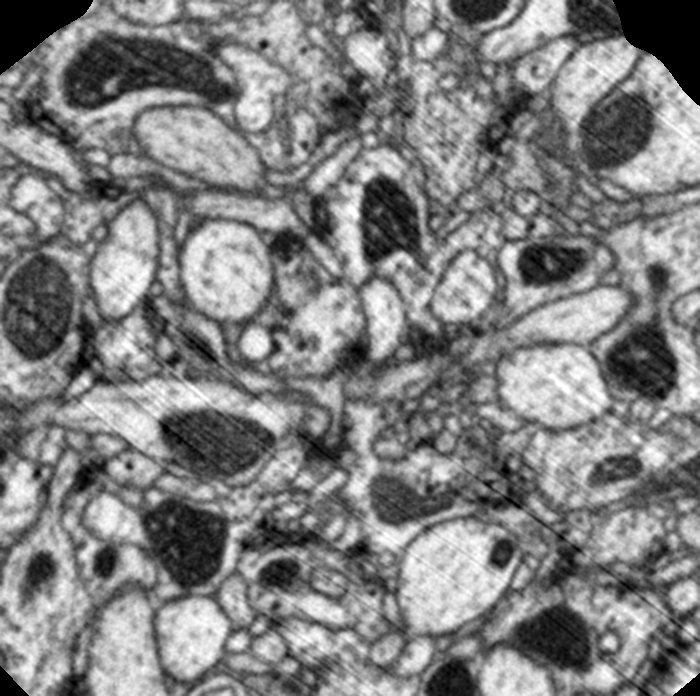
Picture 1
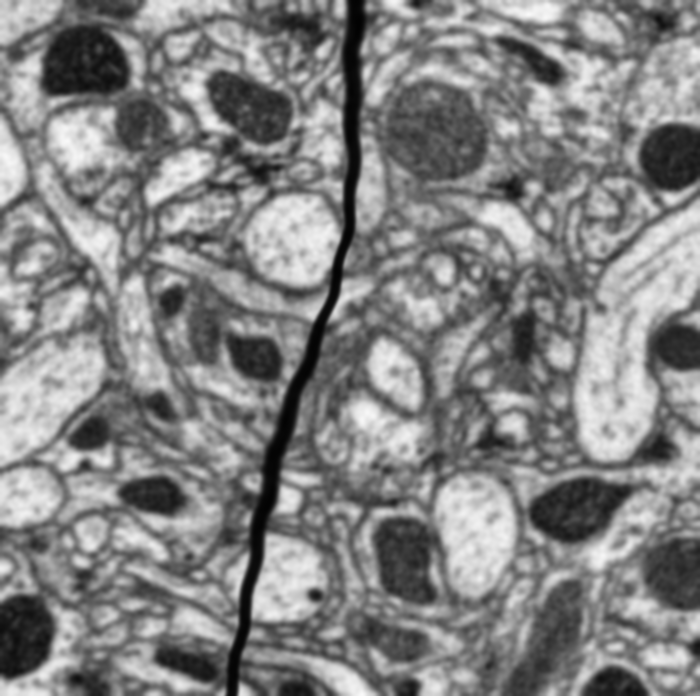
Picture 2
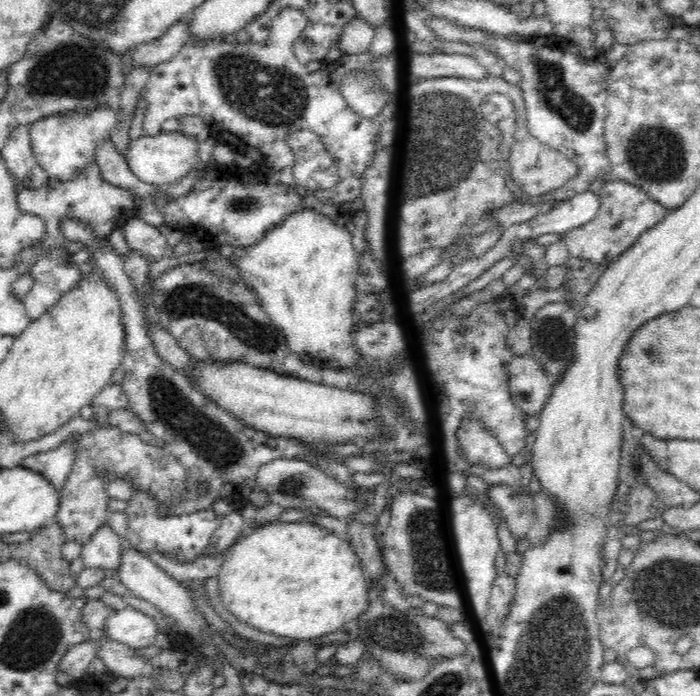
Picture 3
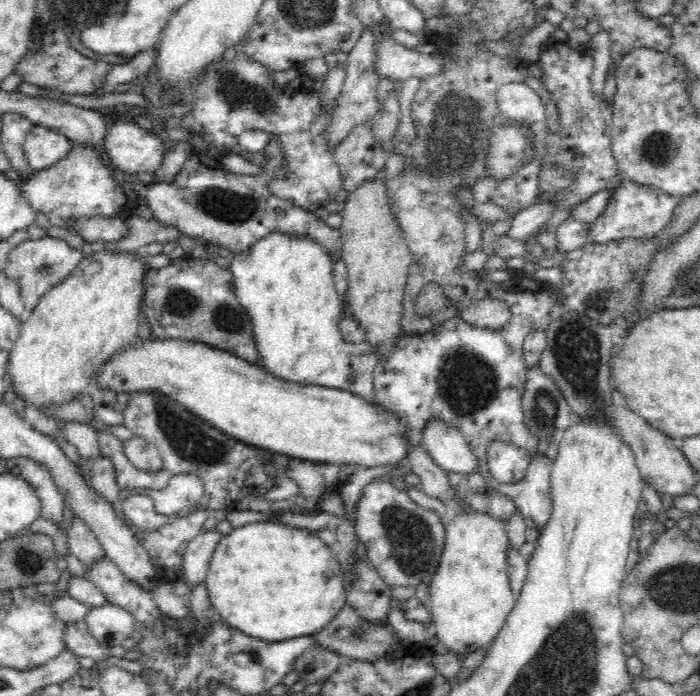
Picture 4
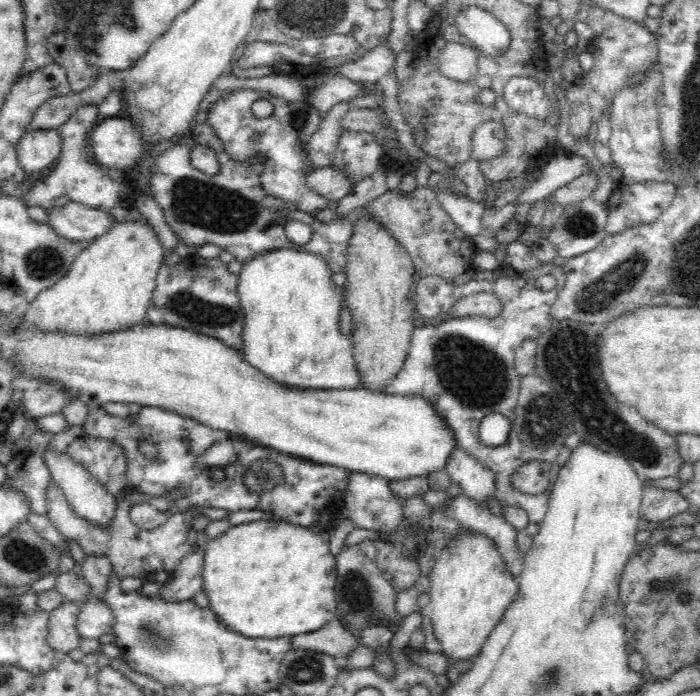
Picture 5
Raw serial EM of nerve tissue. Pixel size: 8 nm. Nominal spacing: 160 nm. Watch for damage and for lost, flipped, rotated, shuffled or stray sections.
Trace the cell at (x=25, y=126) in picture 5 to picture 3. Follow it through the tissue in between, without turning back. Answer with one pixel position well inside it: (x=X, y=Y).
(x=18, y=155)

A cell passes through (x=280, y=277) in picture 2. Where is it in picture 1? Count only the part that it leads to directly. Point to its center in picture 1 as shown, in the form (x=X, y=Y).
(x=227, y=267)

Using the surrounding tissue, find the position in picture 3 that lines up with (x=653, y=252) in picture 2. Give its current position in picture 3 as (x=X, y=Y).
(x=648, y=255)

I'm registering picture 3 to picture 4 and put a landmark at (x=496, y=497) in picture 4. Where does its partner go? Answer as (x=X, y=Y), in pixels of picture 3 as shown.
(x=473, y=500)

